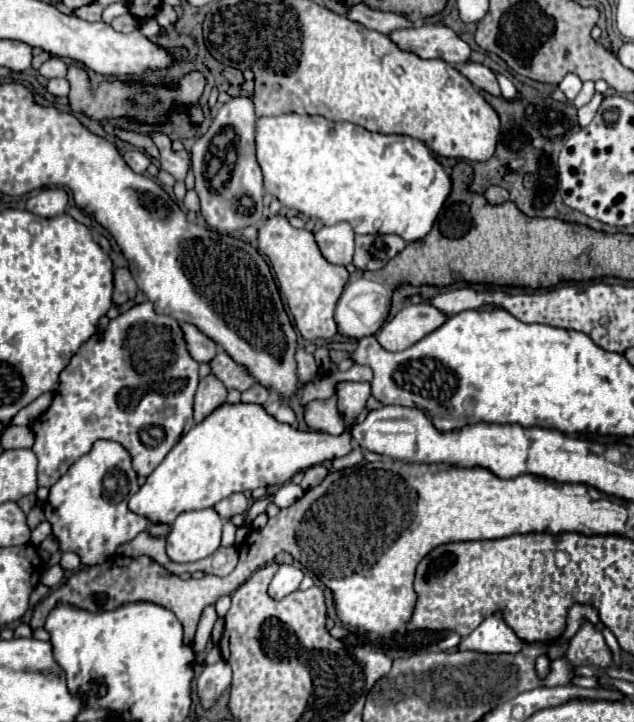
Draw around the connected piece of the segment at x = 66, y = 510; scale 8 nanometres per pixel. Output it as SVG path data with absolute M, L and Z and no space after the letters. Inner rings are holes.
M97 440L93 448L83 454L49 490L49 498L43 506L45 518L53 526L53 534L59 540L61 552L75 552L79 554L81 562L85 566L103 564L107 558L115 554L115 550L121 544L131 542L137 534L145 532L149 528L149 518L135 514L129 510L127 502L129 496L115 502L109 500L103 492L103 476L107 470L119 468L129 478L129 496L133 496L139 490L137 474L131 464L131 454L125 446L113 440Z

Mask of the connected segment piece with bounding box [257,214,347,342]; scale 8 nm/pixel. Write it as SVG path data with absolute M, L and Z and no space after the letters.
M275 214L273 218L267 218L261 224L257 242L259 242L259 252L269 258L269 264L275 270L279 288L287 298L287 306L295 318L295 324L301 336L309 342L321 342L321 338L323 340L333 338L337 332L333 310L347 282L345 268L329 264L321 256L313 240L313 234L309 230L293 228L287 222L287 218L281 214Z

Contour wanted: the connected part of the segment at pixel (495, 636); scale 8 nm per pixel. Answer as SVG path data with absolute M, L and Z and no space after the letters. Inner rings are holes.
M489 616L479 628L475 628L467 638L461 640L461 652L485 652L485 654L513 654L519 652L523 642L511 632L511 628L501 620L501 616Z

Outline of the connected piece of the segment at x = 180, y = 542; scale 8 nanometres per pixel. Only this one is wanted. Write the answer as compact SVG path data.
M213 508L181 512L167 536L167 556L173 562L197 562L221 546L223 520Z

